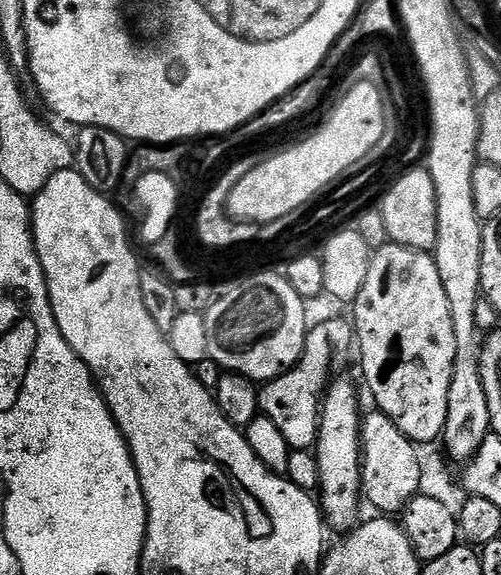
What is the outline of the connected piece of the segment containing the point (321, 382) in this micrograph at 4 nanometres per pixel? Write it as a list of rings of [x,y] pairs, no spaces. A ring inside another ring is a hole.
[[[346,318],[326,319],[307,330],[305,349],[298,364],[293,369],[273,380],[263,384],[258,392],[258,406],[261,414],[272,420],[276,427],[284,434],[293,450],[309,450],[315,446],[318,437],[318,423],[320,420],[320,396],[325,394],[332,379],[332,364],[336,367],[346,361],[346,357],[354,347],[353,324]]]

